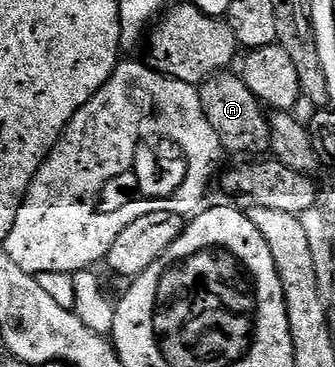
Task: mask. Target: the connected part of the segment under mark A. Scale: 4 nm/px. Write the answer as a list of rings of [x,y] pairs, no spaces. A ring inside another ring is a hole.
[[[220,73],[210,75],[198,88],[201,109],[213,125],[219,138],[219,146],[224,152],[232,151],[239,157],[263,157],[271,150],[269,137],[269,117],[255,94],[245,85],[238,74]],[[264,154],[264,155],[263,155]]]

